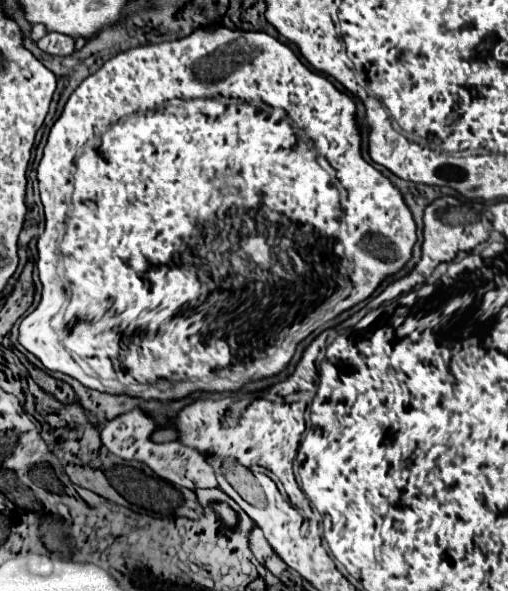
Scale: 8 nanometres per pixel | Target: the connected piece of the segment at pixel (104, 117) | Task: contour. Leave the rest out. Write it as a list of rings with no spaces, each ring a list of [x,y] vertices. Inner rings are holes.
[[[229,28],[195,30],[187,38],[131,48],[107,60],[95,74],[85,78],[79,84],[79,88],[69,96],[61,116],[57,118],[57,122],[49,132],[43,158],[37,166],[39,192],[45,208],[45,230],[37,242],[39,248],[37,268],[39,278],[43,282],[43,298],[41,304],[23,318],[19,326],[19,344],[31,354],[35,354],[47,370],[73,376],[87,388],[107,392],[107,378],[111,378],[109,390],[111,394],[127,392],[129,396],[139,396],[145,400],[181,398],[193,390],[219,390],[219,392],[237,390],[249,380],[281,372],[291,360],[295,346],[333,314],[333,308],[331,312],[319,314],[317,312],[319,304],[329,300],[329,306],[332,307],[332,303],[337,303],[335,304],[337,316],[343,310],[349,310],[351,306],[369,298],[385,276],[395,274],[405,266],[405,262],[411,258],[413,244],[417,240],[415,222],[407,204],[403,202],[401,192],[379,170],[375,170],[361,158],[359,148],[361,138],[357,134],[353,118],[355,118],[355,102],[349,94],[337,90],[325,76],[309,70],[293,54],[289,46],[281,44],[277,38],[265,32],[243,32]],[[317,156],[323,156],[335,168],[337,184],[333,184],[331,176],[317,164]],[[349,248],[351,250],[361,248],[359,264],[345,254],[349,252]],[[61,310],[63,324],[55,322],[55,328],[59,328],[57,334],[57,330],[51,326],[51,320]]]

